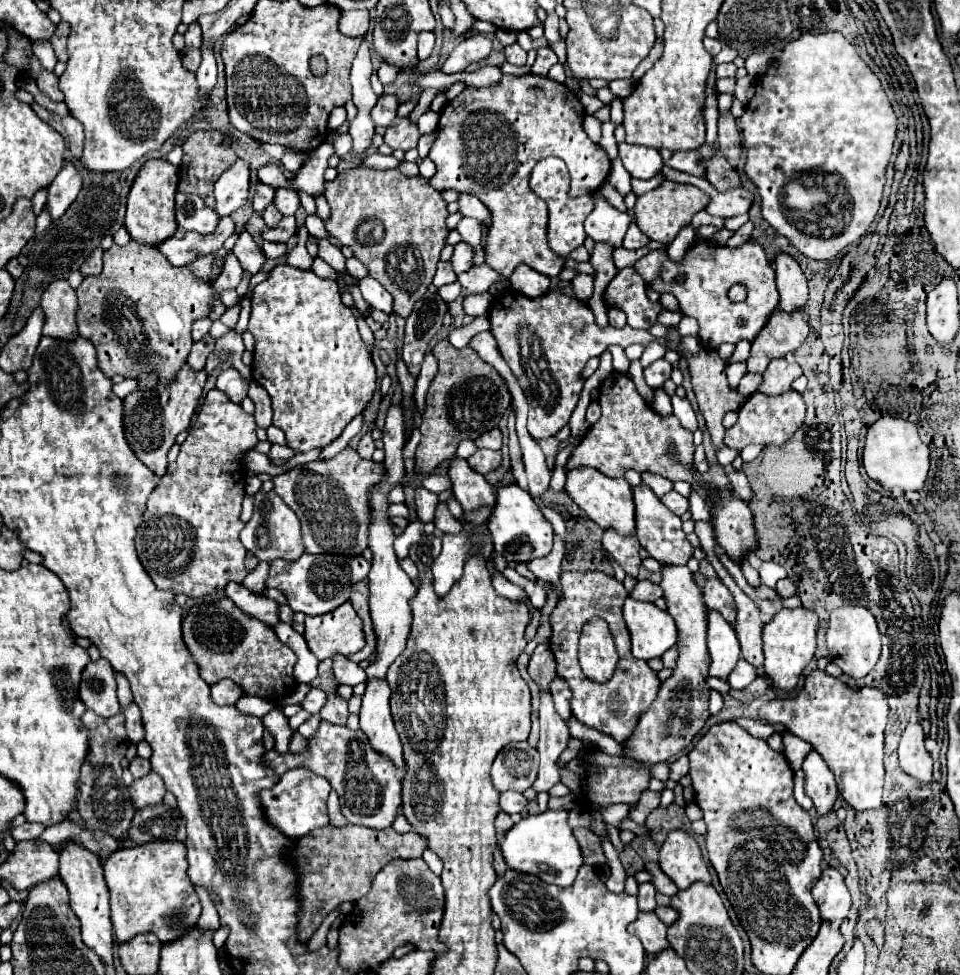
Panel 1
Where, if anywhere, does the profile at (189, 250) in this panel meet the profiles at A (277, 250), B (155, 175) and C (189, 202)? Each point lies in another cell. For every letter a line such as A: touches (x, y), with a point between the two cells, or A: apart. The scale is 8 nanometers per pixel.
A: apart
B: touches (167, 238)
C: touches (198, 232)

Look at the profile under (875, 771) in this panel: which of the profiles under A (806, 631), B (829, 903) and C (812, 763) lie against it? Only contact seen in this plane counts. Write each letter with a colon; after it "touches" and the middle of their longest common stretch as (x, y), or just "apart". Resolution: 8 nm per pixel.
A: touches (795, 691)
B: apart
C: touches (828, 768)

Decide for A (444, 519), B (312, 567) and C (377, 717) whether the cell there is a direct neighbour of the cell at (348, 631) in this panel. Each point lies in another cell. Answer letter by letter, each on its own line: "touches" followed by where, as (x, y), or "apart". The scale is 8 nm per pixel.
A: apart
B: touches (329, 611)
C: apart

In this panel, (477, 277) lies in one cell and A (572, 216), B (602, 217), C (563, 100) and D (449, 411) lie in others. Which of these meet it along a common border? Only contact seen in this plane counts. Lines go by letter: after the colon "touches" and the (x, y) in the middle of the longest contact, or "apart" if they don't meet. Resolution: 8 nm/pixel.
A: apart
B: apart
C: touches (494, 269)
D: apart

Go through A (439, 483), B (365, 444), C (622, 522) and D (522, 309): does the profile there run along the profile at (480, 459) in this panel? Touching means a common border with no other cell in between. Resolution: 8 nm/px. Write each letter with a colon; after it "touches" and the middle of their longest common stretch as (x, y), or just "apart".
A: apart
B: apart
C: apart
D: apart

